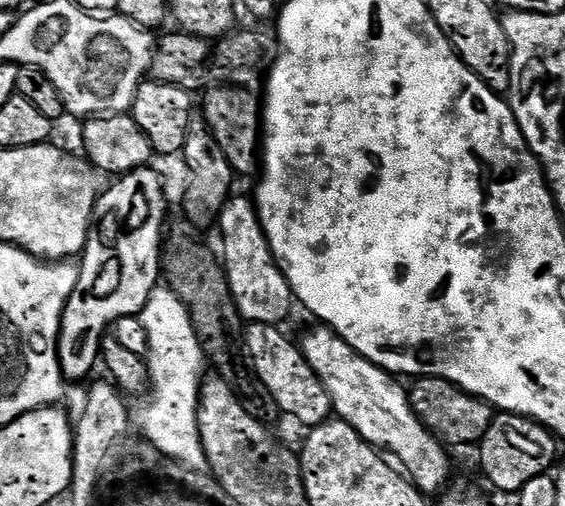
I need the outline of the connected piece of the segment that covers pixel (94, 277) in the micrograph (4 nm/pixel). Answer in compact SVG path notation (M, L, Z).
M154 167L124 172L107 193L98 197L95 210L89 217L87 244L81 253L79 277L73 294L63 307L59 322L59 365L68 381L83 380L101 360L103 337L121 318L138 316L149 302L150 294L161 280L161 245L165 239L167 196Z

